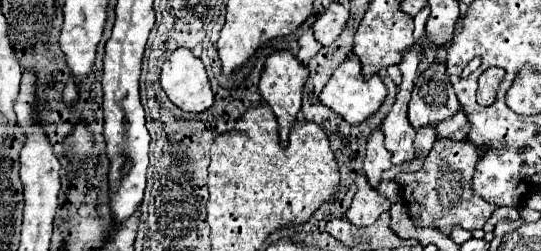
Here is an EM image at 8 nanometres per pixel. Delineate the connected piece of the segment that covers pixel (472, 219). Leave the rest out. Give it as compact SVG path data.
M448 137L436 139L420 171L396 175L394 181L402 185L402 197L406 199L404 203L416 227L438 225L438 231L446 235L450 233L452 225L460 225L468 231L484 227L490 215L498 209L498 205L488 203L486 199L472 191L472 177L476 173L476 165L486 151L488 151L486 145L474 145L470 139L464 141L452 141Z

